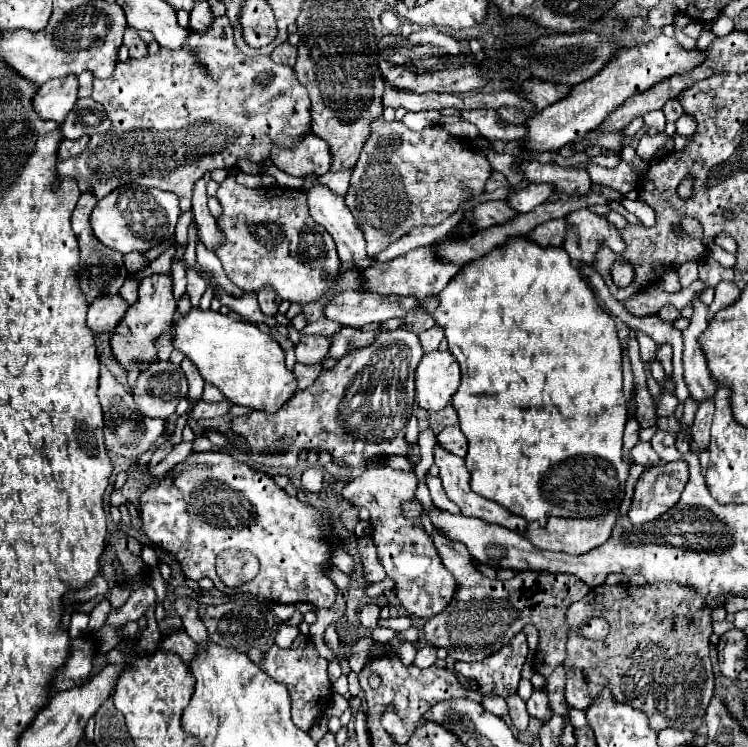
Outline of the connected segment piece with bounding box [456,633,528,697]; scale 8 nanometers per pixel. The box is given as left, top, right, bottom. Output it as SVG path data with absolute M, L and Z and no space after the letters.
M518 633L494 655L476 663L456 663L456 671L464 677L472 677L480 683L482 693L494 691L500 697L508 697L516 691L522 665L528 657L526 635Z

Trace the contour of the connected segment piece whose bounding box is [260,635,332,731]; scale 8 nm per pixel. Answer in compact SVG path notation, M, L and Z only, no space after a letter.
M308 635L298 637L296 647L282 649L282 647L274 645L266 653L264 663L260 665L260 669L264 669L274 681L280 681L288 687L288 693L290 693L290 699L292 699L292 721L304 731L308 731L312 727L312 723L320 715L324 715L324 711L326 711L326 701L328 701L330 691L332 691L326 667L328 667L328 661L318 657L316 645Z

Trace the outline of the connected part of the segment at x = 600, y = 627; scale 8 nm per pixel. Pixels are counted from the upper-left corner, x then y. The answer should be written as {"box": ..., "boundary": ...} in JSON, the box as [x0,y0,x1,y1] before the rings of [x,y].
{"box":[582,619,608,639],"boundary":[[[592,619],[590,621],[590,629],[582,629],[582,635],[586,635],[586,639],[604,639],[608,635],[608,623],[604,619]]]}

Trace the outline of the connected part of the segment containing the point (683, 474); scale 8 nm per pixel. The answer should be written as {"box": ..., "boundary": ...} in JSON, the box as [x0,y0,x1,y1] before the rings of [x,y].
{"box":[628,461,688,527],"boundary":[[[684,461],[648,467],[634,489],[628,519],[634,527],[650,523],[672,509],[688,481],[688,465]]]}

